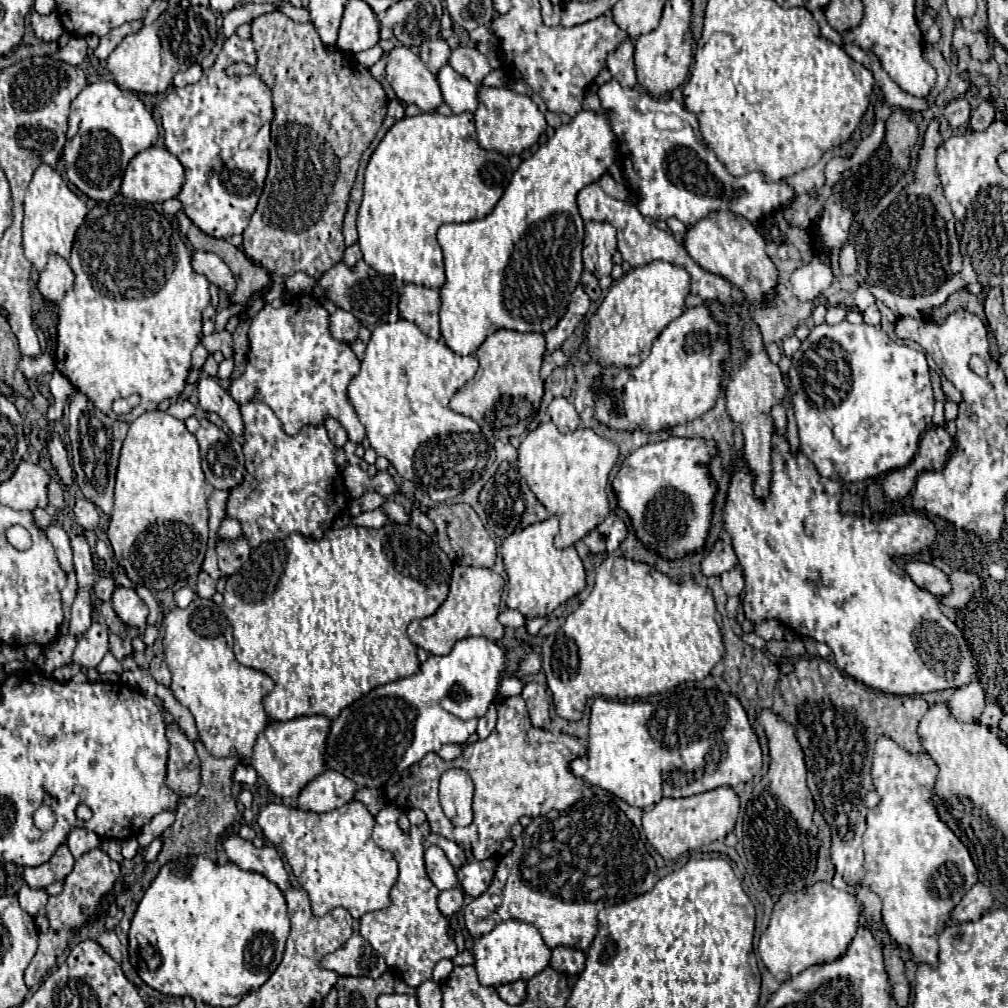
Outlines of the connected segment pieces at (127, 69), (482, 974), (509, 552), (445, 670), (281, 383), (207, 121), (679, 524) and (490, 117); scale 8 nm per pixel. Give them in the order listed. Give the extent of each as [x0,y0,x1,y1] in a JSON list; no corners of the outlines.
[[108,4,216,94],[472,920,552,986],[502,518,586,618],[324,638,504,788],[230,296,366,444],[160,34,274,238],[612,436,718,562],[474,86,546,156]]

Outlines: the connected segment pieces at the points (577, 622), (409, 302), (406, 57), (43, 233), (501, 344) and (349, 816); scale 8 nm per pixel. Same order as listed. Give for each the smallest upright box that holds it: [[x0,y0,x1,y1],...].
[[542,558,724,720],[400,284,440,340],[386,46,442,112],[22,166,88,272],[450,330,544,436],[258,802,398,918]]

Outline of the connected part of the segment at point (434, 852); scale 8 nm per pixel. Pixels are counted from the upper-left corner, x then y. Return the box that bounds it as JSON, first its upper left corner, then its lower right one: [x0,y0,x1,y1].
[424,846,458,890]

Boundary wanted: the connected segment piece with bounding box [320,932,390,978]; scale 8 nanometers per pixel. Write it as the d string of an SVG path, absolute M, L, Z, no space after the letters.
M354 932L336 952L326 954L320 960L320 966L336 972L338 976L378 978L380 974L390 972L384 958L380 958L380 954L376 954L376 950L372 950L358 932Z

